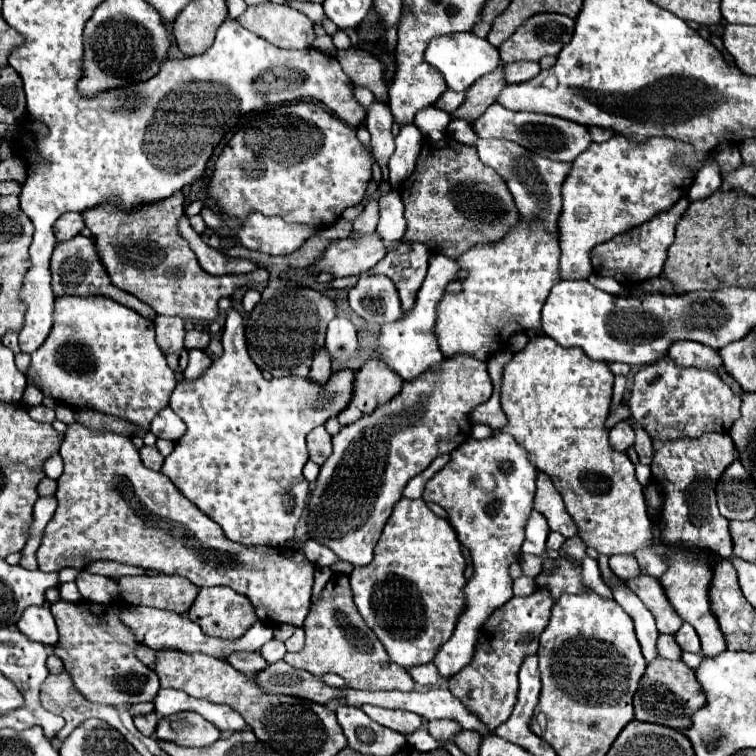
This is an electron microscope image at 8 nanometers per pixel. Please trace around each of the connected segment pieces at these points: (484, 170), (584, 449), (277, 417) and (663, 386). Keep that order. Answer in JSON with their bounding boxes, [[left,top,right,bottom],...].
[[398,137,520,259],[500,335,658,557],[162,297,356,547],[628,357,740,439]]

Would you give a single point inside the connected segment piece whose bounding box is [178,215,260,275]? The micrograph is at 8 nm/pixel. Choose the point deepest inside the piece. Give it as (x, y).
(212, 262)

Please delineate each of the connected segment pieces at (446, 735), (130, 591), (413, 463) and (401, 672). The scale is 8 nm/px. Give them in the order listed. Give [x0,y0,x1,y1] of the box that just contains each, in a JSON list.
[[428,719,460,741],[112,575,200,613],[308,355,492,567],[284,573,414,691]]

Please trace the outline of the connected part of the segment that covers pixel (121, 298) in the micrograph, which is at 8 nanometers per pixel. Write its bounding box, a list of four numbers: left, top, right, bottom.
[50,235,156,319]

